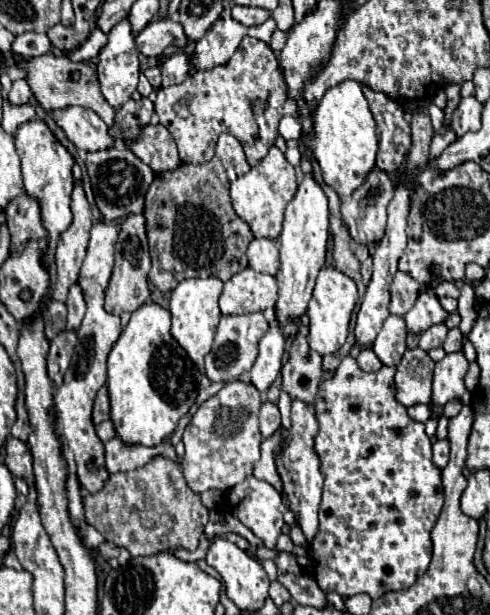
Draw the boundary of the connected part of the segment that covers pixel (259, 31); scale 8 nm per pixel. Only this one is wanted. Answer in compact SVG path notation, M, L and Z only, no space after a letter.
M268 18L266 22L262 22L262 24L258 24L258 26L252 26L252 28L248 30L248 34L254 36L254 38L258 38L258 40L262 40L262 42L268 42L274 30L276 30L276 24L274 24L272 18Z

